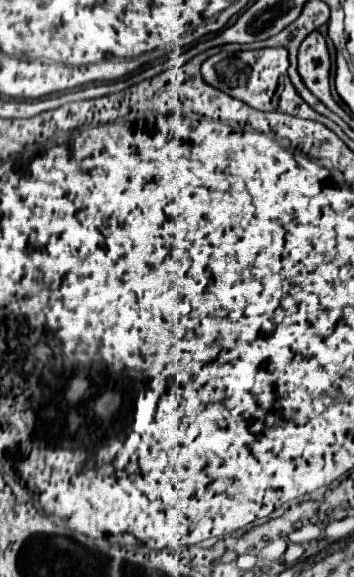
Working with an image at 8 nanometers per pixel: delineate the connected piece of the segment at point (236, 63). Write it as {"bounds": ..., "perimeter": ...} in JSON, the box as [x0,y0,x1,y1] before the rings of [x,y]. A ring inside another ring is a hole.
{"bounds":[201,46,299,116],"perimeter":[[[283,46],[245,50],[237,52],[235,58],[229,58],[229,56],[223,58],[223,52],[219,52],[219,54],[211,56],[211,58],[207,58],[201,64],[201,74],[203,74],[203,80],[207,84],[211,84],[213,88],[223,90],[225,94],[229,94],[229,96],[233,96],[237,100],[243,100],[251,108],[257,108],[257,110],[277,110],[277,108],[281,108],[287,114],[299,116],[299,94],[293,88],[287,72],[285,72],[287,66],[289,66],[287,56],[289,54],[287,54],[287,50]],[[281,76],[283,76],[283,92],[281,92],[279,104],[273,106],[273,96],[275,96],[275,90],[279,86]]]}

